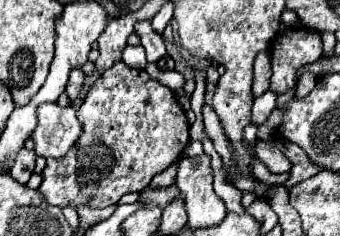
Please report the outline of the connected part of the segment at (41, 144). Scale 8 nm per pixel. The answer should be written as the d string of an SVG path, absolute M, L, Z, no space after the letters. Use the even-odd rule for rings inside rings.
M43 103L37 109L39 125L31 135L35 141L35 153L39 157L59 159L71 151L75 139L83 133L83 125L77 119L73 107L59 107L57 103Z

